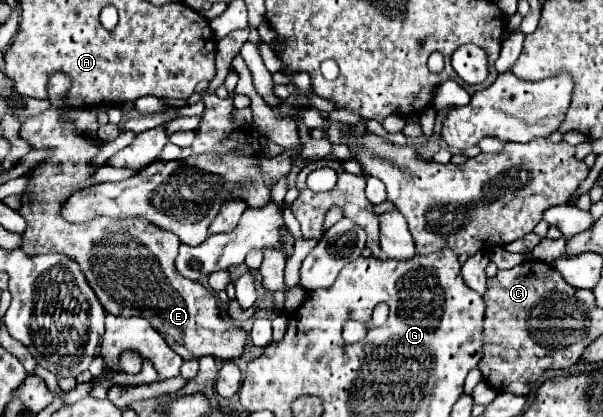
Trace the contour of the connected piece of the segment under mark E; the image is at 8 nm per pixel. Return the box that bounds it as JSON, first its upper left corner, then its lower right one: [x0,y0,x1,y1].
[19,73,247,361]

